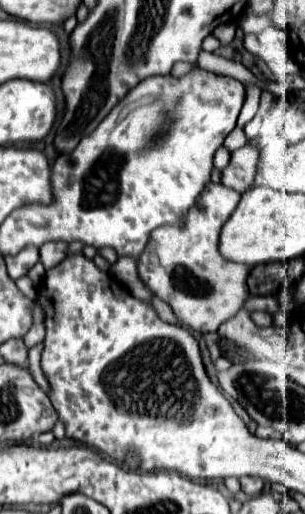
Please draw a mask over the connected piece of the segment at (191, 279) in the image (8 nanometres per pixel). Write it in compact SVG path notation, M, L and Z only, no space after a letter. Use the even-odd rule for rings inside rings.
M207 183L195 205L185 213L183 227L157 227L137 261L139 279L157 297L169 303L181 325L199 333L215 333L219 325L233 317L247 299L245 277L251 267L225 261L217 249L221 227L235 211L239 197L241 195L237 195L235 189L225 187L223 183Z

